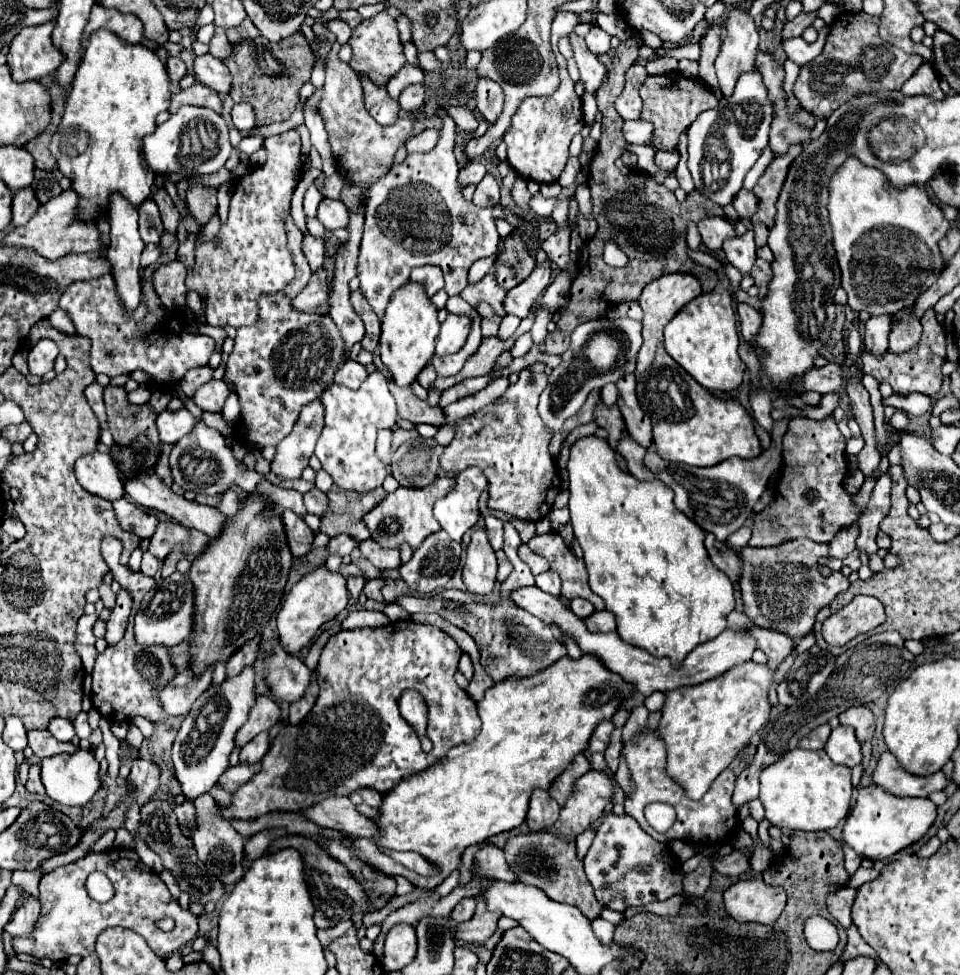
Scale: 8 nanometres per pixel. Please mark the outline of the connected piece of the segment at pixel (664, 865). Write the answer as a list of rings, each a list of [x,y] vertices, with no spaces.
[[[605,815],[583,863],[587,879],[603,905],[607,905],[615,895],[623,895],[627,907],[643,907],[647,903],[665,901],[683,893],[681,879],[685,873],[681,869],[681,861],[665,843],[651,839],[629,815]]]

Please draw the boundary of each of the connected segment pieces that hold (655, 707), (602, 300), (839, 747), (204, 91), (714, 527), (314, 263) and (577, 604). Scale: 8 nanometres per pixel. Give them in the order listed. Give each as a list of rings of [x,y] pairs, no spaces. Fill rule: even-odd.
[[[651,693],[647,699],[645,699],[645,707],[649,709],[649,711],[661,711],[661,707],[663,707],[663,703],[665,703],[665,699],[667,699],[667,693]]]
[[[623,41],[617,49],[611,49],[599,57],[599,61],[607,67],[609,75],[599,87],[597,105],[603,113],[603,135],[597,145],[597,153],[591,161],[591,173],[589,173],[589,189],[591,189],[591,201],[593,201],[593,217],[597,221],[597,233],[585,243],[581,259],[579,259],[579,275],[575,275],[571,291],[569,291],[569,303],[559,311],[559,323],[553,333],[545,339],[545,353],[565,353],[569,347],[571,331],[587,321],[587,319],[603,319],[599,317],[599,311],[607,311],[615,305],[621,305],[625,301],[637,301],[643,287],[657,277],[669,275],[669,273],[689,273],[697,277],[705,287],[703,293],[709,293],[717,285],[717,273],[713,269],[705,269],[699,263],[695,263],[687,253],[687,225],[691,221],[699,221],[709,215],[723,215],[723,209],[717,203],[711,203],[707,195],[693,189],[687,193],[687,199],[679,203],[673,193],[669,193],[663,185],[657,185],[653,177],[645,177],[645,187],[639,191],[631,191],[627,187],[629,173],[625,169],[619,169],[615,161],[625,153],[627,141],[623,137],[623,119],[619,113],[615,113],[615,99],[623,91],[625,73],[627,69],[637,61],[637,43]],[[613,239],[617,247],[627,255],[627,265],[621,269],[613,269],[603,261],[603,247],[605,243]]]
[[[839,725],[837,729],[831,731],[831,737],[825,745],[825,751],[827,755],[839,763],[839,765],[845,765],[845,767],[855,767],[861,763],[861,745],[853,733],[851,727],[843,727]]]
[[[195,83],[185,91],[175,91],[171,95],[171,107],[169,113],[175,113],[181,105],[197,105],[197,107],[209,107],[215,113],[221,113],[223,101],[217,91],[211,91],[211,87],[203,83]]]
[[[789,419],[775,423],[771,431],[771,447],[755,459],[731,457],[713,467],[691,467],[679,463],[679,489],[673,489],[677,493],[677,509],[693,519],[703,531],[713,533],[719,541],[725,541],[751,519],[755,503],[767,489],[769,475],[781,465],[781,437],[787,431],[787,423]]]
[[[311,235],[305,237],[303,241],[303,253],[309,261],[311,271],[319,271],[323,269],[323,261],[325,261],[325,245],[321,239],[313,239]]]
[[[571,599],[569,607],[571,607],[571,611],[573,611],[577,617],[581,617],[581,619],[589,617],[589,615],[595,611],[595,607],[593,607],[587,599]]]

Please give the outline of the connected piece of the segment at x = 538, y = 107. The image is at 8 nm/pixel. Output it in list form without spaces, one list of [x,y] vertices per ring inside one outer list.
[[[559,13],[551,27],[551,49],[557,57],[559,77],[561,85],[559,89],[549,97],[527,97],[517,113],[511,119],[511,127],[507,129],[503,141],[507,145],[507,161],[509,165],[519,173],[519,177],[537,181],[537,183],[553,183],[559,179],[561,171],[565,169],[565,163],[569,159],[569,145],[571,139],[581,133],[585,127],[583,121],[583,109],[581,109],[581,97],[575,93],[575,83],[571,81],[567,73],[565,57],[557,49],[557,41],[561,35],[569,35],[571,29],[579,23],[575,13]]]

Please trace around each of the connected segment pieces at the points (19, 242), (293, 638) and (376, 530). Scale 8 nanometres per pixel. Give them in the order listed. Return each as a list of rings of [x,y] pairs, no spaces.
[[[73,189],[63,191],[59,197],[49,199],[45,205],[41,205],[37,209],[37,213],[31,217],[31,221],[23,227],[15,227],[5,239],[3,245],[11,245],[11,247],[31,247],[35,249],[39,255],[47,257],[47,259],[59,259],[67,253],[101,253],[107,247],[101,241],[101,233],[95,221],[83,221],[77,217],[79,211],[79,195],[75,195]]]
[[[325,565],[319,567],[317,571],[311,571],[293,585],[277,615],[277,631],[279,631],[281,647],[291,655],[299,653],[303,647],[307,647],[313,641],[317,629],[323,623],[337,617],[347,607],[347,603],[349,603],[349,593],[345,587],[345,577],[341,573],[331,573],[327,571]]]
[[[441,475],[433,485],[423,487],[423,489],[407,489],[399,487],[395,493],[389,493],[373,511],[369,511],[363,521],[371,533],[371,539],[375,539],[381,547],[393,547],[399,549],[403,543],[409,543],[411,549],[419,547],[427,535],[437,533],[441,527],[437,519],[433,517],[433,505],[443,499],[451,489],[455,487],[455,479]]]

